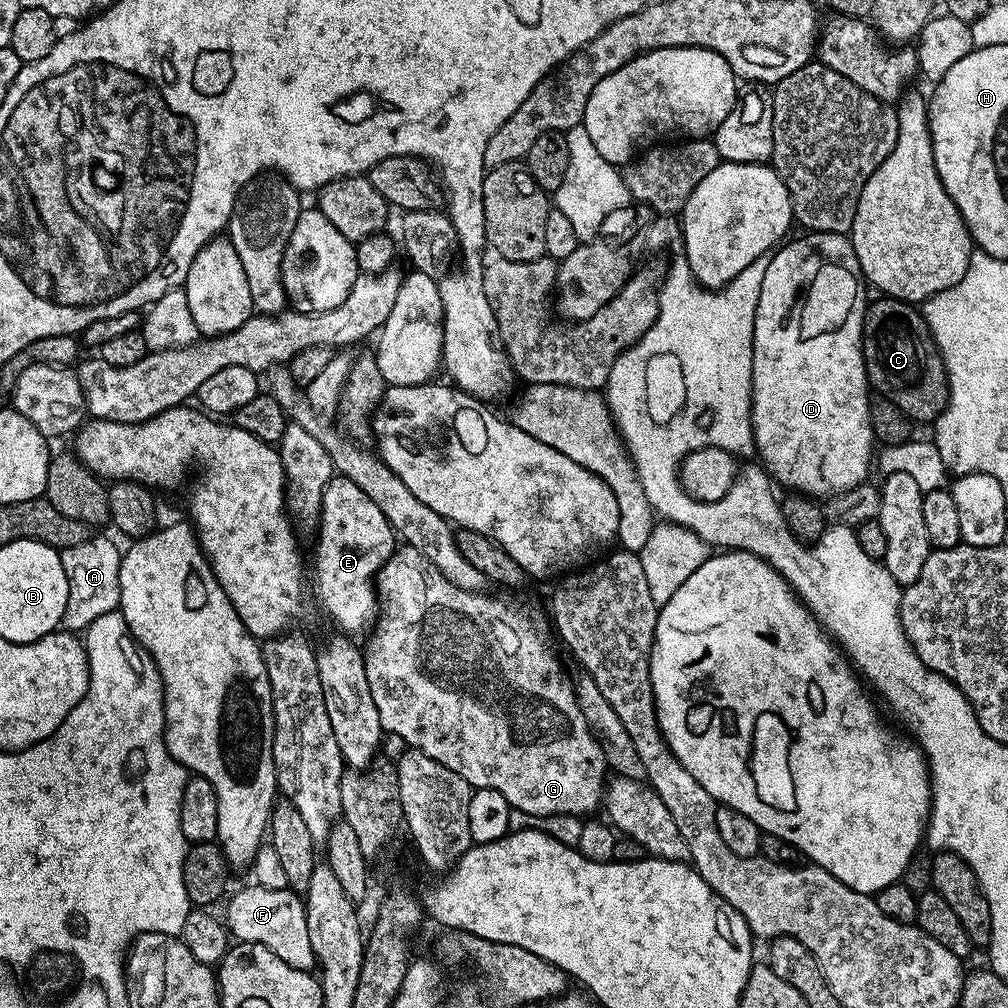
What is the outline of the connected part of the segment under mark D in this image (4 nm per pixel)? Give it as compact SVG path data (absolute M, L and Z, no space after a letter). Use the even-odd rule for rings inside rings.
M800 235L804 236L773 251L772 261L762 268L762 294L758 294L752 347L752 439L756 441L759 463L781 489L831 498L865 483L868 471L874 468L873 397L864 365L866 281L847 235Z

